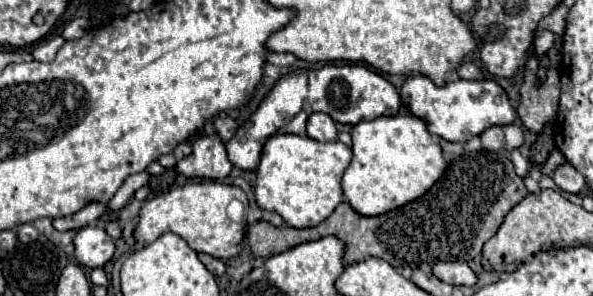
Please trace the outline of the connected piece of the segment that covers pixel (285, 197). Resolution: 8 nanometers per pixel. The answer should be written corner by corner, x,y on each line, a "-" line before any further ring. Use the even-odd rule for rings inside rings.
274,135
262,149
260,165
256,169
256,203
262,209
276,211
284,223
296,229
316,227
342,203
342,175
352,161
352,149
344,143
320,143
310,137

